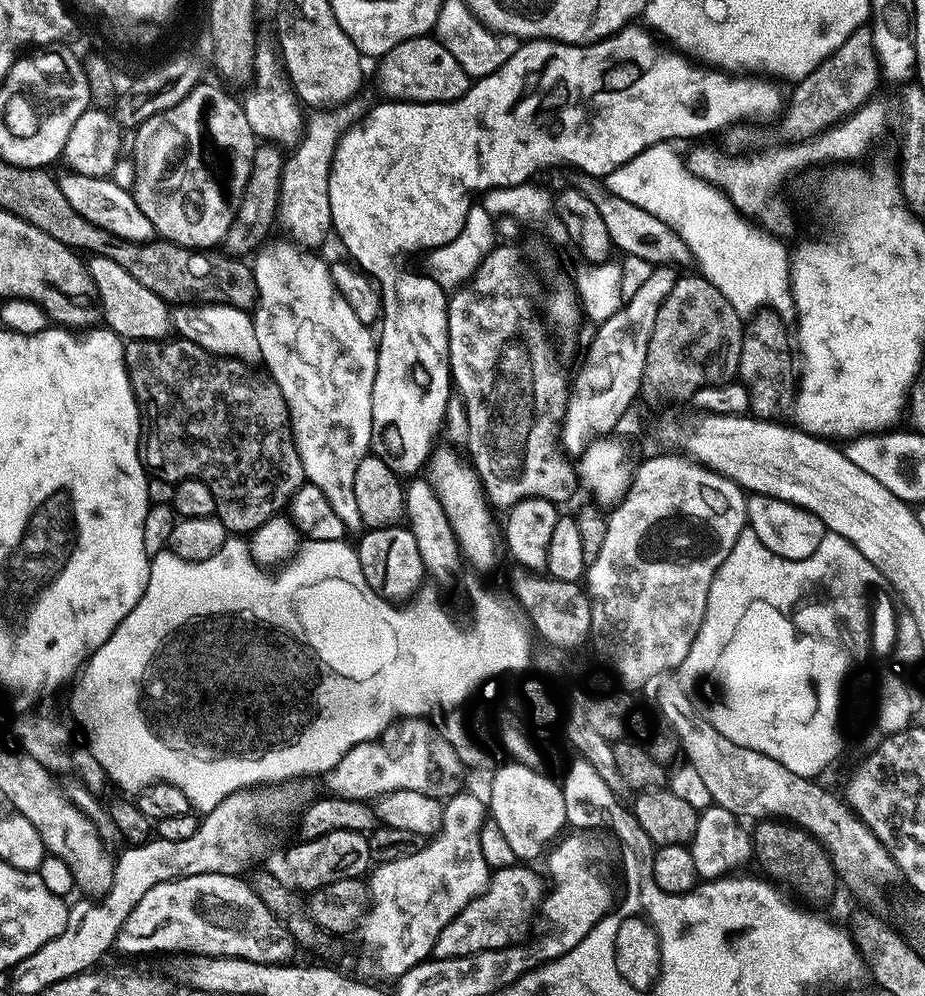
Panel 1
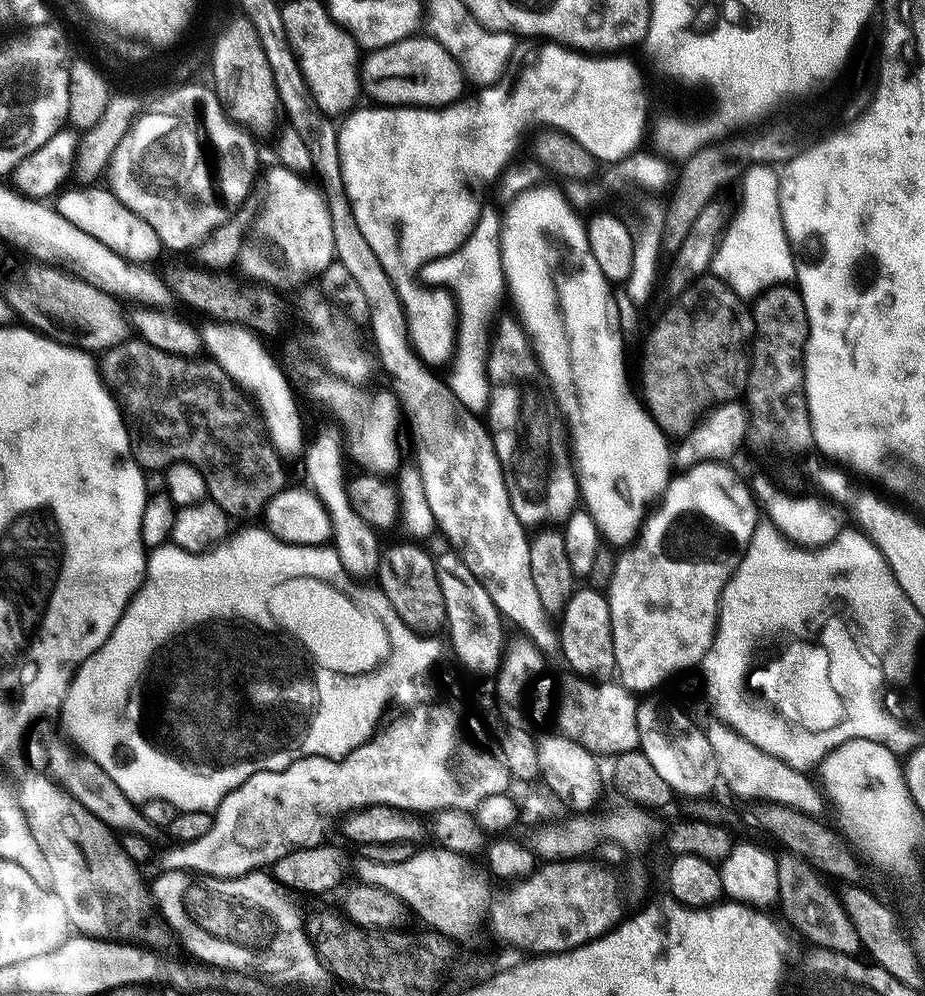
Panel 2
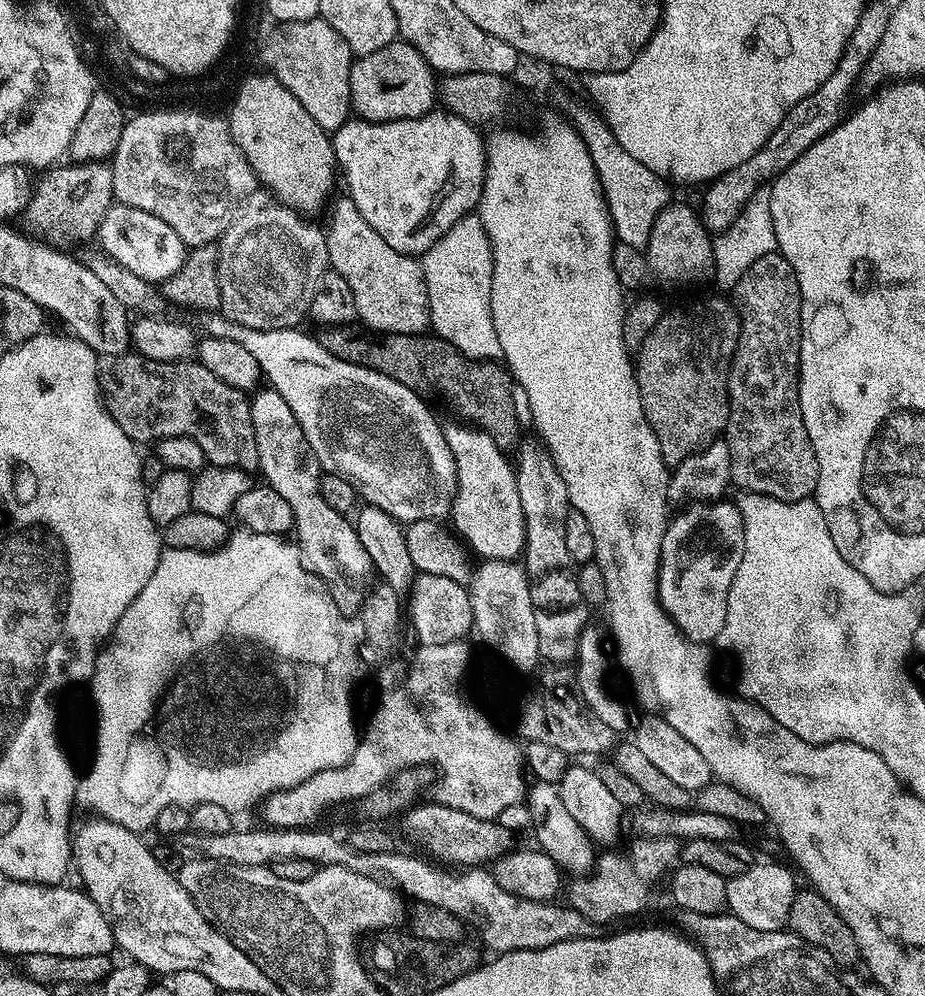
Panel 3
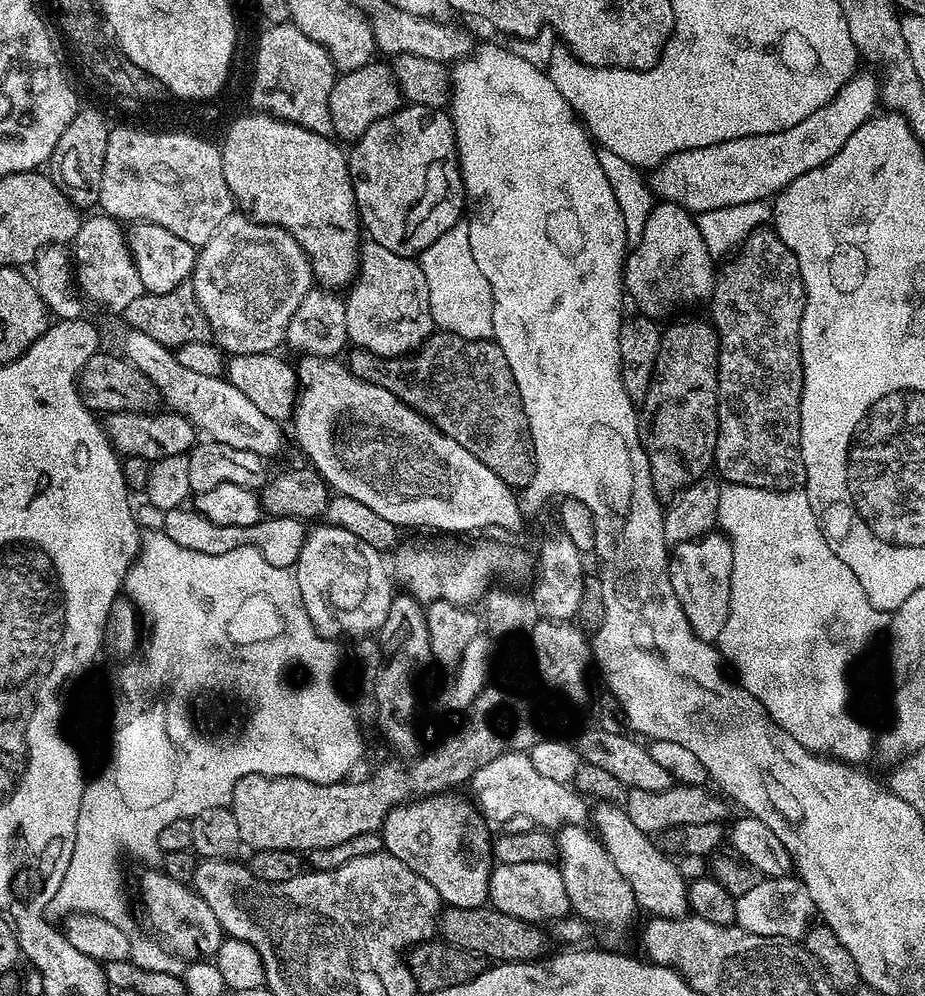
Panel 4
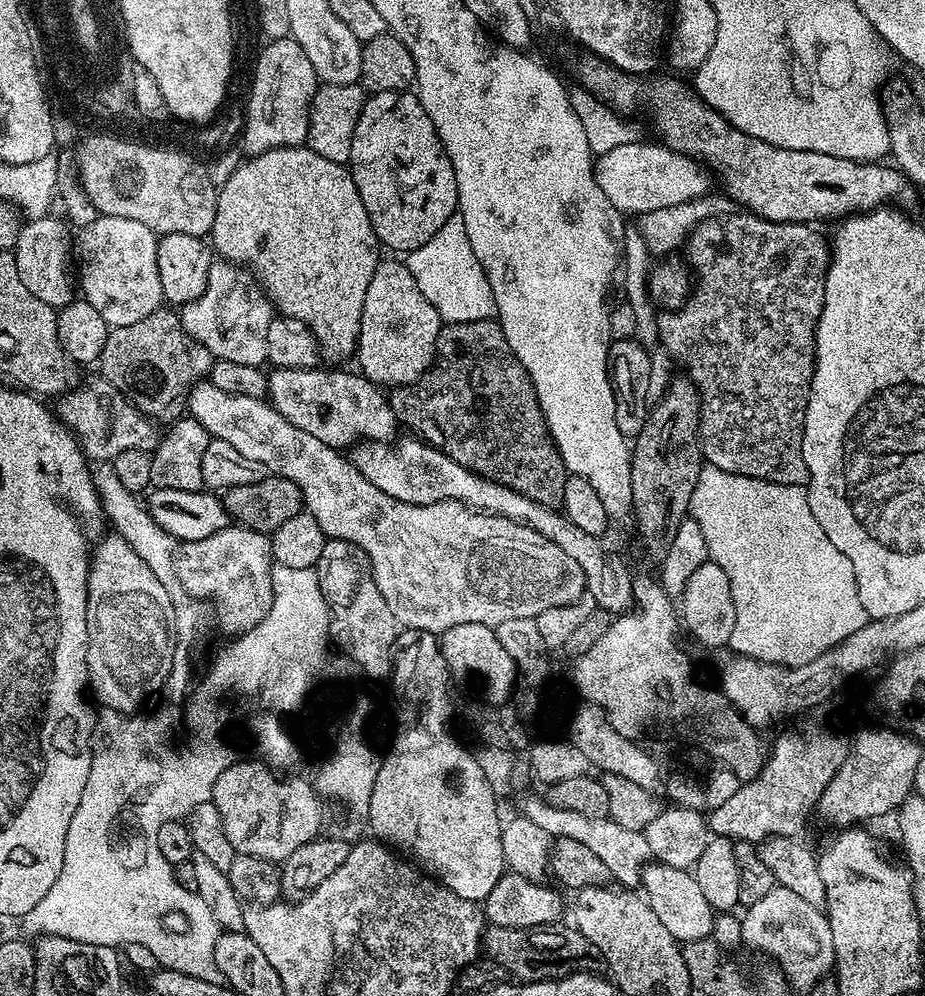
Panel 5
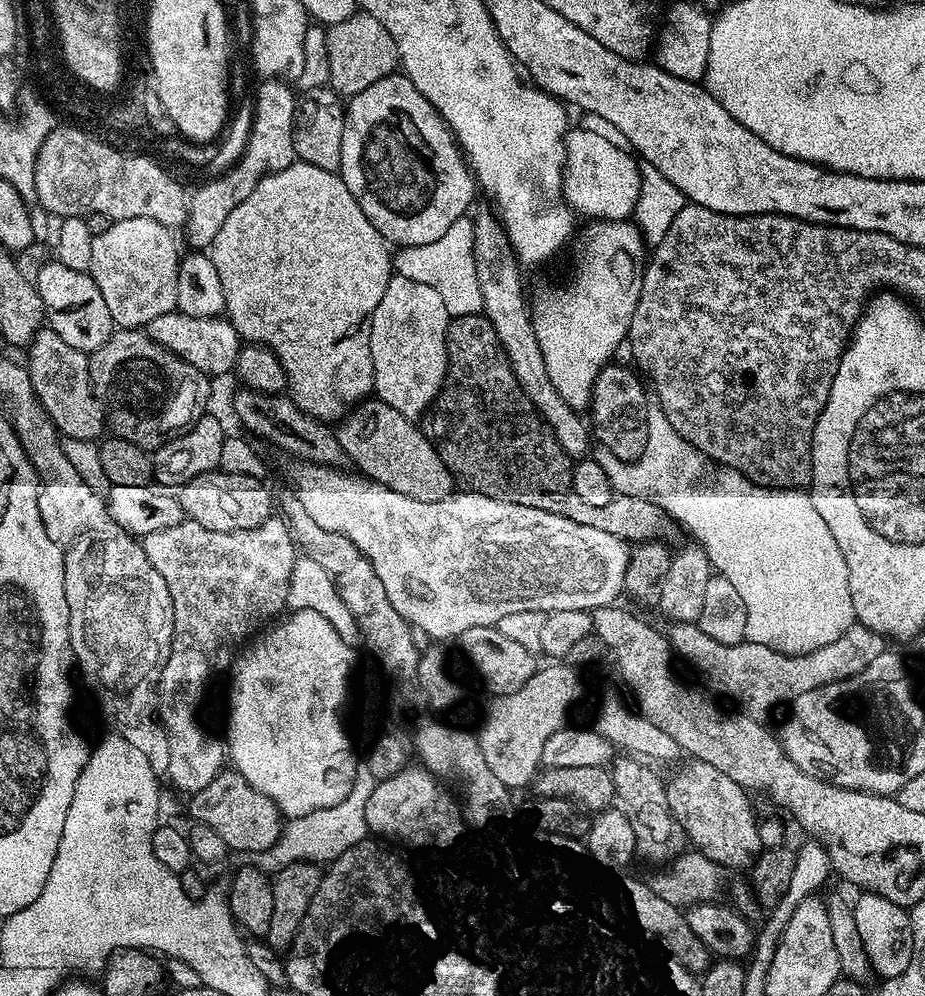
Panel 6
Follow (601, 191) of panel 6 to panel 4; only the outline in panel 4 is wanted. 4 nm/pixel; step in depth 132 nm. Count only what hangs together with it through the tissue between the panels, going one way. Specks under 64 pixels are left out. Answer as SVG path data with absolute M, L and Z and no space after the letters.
M857 71L830 103L781 132L743 136L705 148L688 148L661 160L651 169L651 189L661 201L682 206L693 214L722 210L739 203L767 201L783 192L794 178L820 168L834 158L834 154L846 146L846 138L872 119L880 103L877 73Z

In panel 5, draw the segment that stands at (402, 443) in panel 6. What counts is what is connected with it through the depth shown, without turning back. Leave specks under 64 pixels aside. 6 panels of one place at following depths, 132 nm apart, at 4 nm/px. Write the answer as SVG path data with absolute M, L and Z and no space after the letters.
M272 368L268 372L267 399L286 422L298 426L298 430L306 430L306 434L314 434L314 438L321 439L324 445L338 450L346 445L349 447L357 438L373 443L389 443L395 439L398 421L379 385L360 372L322 369Z

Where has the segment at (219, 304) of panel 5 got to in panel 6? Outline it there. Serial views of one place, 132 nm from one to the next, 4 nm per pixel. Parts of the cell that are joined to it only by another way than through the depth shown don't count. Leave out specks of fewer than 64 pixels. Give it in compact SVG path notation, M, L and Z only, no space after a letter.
M178 311L162 314L146 325L148 337L158 342L166 350L178 354L190 366L198 366L210 378L231 373L236 366L236 359L242 347L240 335L226 318L211 316L210 318L190 318Z

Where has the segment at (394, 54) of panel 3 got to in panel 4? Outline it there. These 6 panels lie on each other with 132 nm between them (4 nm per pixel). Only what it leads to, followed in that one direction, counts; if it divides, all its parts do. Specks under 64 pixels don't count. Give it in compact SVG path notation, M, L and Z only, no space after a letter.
M369 62L358 70L337 75L334 90L330 90L330 122L333 133L341 141L359 140L362 134L366 134L366 130L370 130L370 126L374 126L374 122L394 114L402 106L400 86L392 75L391 67L387 63L376 63Z

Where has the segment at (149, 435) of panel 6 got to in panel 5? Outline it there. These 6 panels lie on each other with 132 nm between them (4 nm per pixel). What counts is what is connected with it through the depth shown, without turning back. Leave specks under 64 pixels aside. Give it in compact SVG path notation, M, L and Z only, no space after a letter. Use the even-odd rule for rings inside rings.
M168 306L157 308L152 314L147 314L146 318L139 319L130 326L112 328L98 361L99 375L117 387L120 385L120 374L124 374L124 370L136 364L136 358L148 358L166 376L164 396L156 400L156 408L160 408L156 410L156 414L164 414L164 422L172 422L172 414L181 417L185 415L189 392L192 391L193 386L201 383L211 373L214 359L210 350L202 346L202 342L186 334L180 321L179 311ZM170 408L178 408L178 410L170 410Z

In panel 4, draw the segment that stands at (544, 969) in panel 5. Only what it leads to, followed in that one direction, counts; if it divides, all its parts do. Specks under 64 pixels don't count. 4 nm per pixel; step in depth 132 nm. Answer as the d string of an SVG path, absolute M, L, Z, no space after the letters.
M491 906L474 909L445 907L440 913L438 932L447 944L453 944L462 950L474 950L492 962L530 964L534 960L545 959L550 952L550 936L543 927L510 918L510 914L502 914Z

